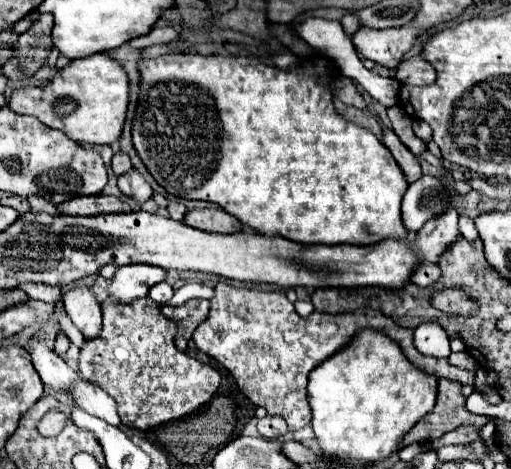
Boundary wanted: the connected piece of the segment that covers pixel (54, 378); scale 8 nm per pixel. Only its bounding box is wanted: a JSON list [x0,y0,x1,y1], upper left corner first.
[29,340,77,390]

